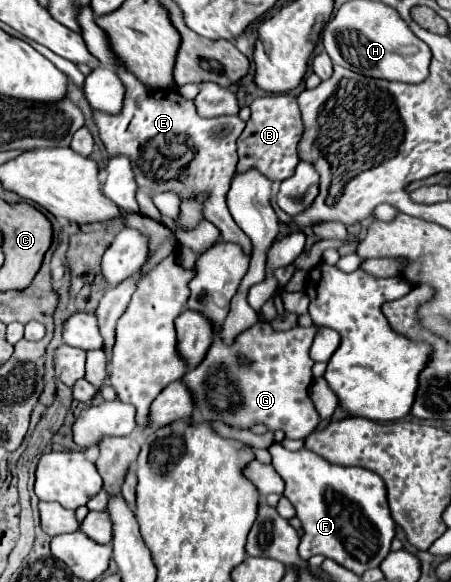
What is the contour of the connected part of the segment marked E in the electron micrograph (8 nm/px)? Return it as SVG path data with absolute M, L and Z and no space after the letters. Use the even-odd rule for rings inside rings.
M118 72L122 76L122 82L126 86L124 94L124 106L120 114L96 114L94 112L94 122L100 134L100 140L108 152L112 154L124 154L132 162L132 170L138 182L138 188L146 192L176 192L180 200L198 200L200 194L206 194L202 200L202 216L218 226L220 230L220 240L224 242L234 242L242 246L246 254L252 254L252 244L246 238L246 234L238 228L238 224L232 220L228 208L226 208L226 192L230 188L230 180L236 172L236 138L244 130L244 122L238 116L218 116L218 118L200 118L196 114L194 102L186 100L182 94L176 90L146 90L130 72Z

